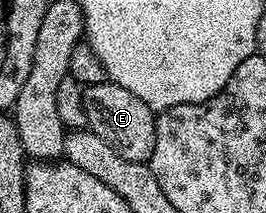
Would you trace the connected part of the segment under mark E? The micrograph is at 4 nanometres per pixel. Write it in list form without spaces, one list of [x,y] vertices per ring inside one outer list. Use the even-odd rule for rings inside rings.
[[[108,80],[85,87],[83,108],[87,108],[87,127],[99,140],[107,140],[123,160],[148,163],[155,148],[155,128],[157,114],[139,96],[119,88],[119,84]]]

